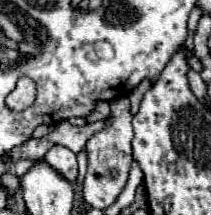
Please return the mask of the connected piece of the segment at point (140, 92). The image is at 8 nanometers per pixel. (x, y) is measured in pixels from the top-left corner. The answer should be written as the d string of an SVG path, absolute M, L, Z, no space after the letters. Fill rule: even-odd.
M145 79L145 81L141 81L131 93L129 93L129 101L131 101L131 113L133 115L137 115L137 111L139 111L139 103L141 103L141 99L143 99L143 95L149 91L149 81Z

